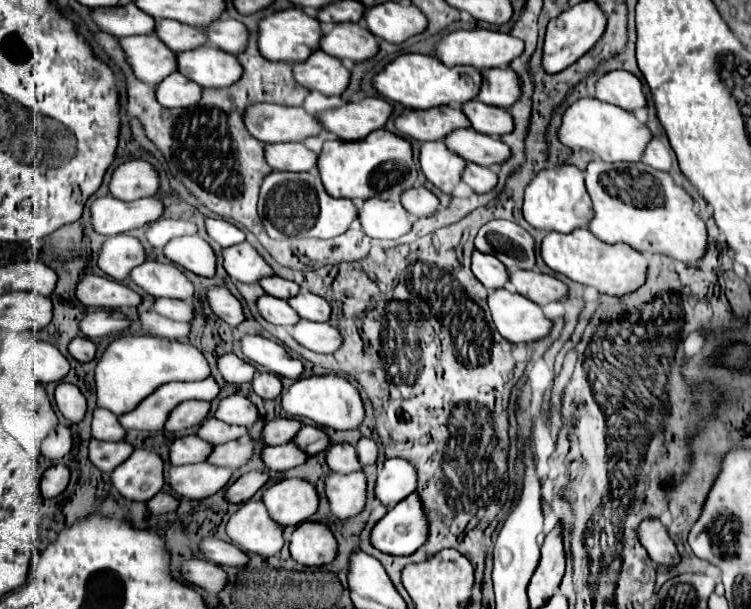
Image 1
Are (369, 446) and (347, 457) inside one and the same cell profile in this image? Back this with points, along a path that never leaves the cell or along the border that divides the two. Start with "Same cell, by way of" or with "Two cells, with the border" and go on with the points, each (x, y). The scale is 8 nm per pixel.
Two cells, with the border (355, 447), (359, 462), (362, 464), (362, 467), (364, 468)

